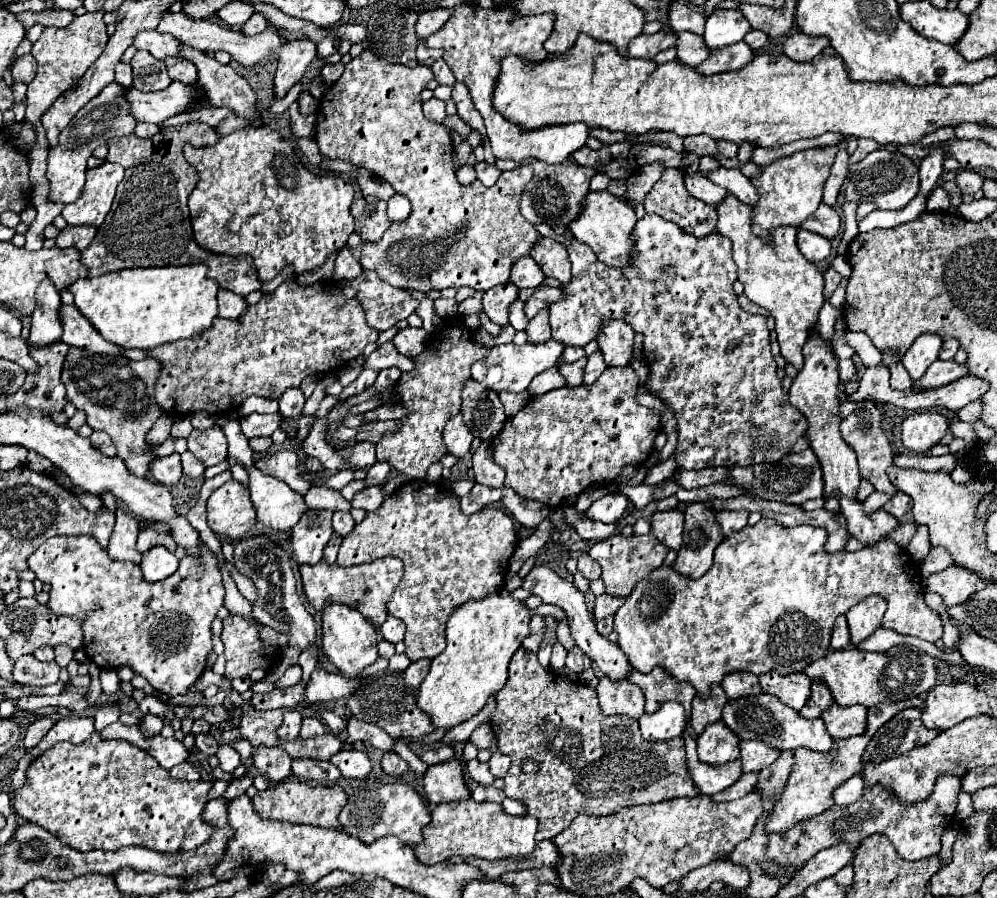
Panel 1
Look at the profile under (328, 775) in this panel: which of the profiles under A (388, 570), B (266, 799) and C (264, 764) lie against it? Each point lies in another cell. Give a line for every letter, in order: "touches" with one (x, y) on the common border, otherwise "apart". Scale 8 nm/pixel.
A: apart
B: touches (314, 784)
C: touches (291, 769)

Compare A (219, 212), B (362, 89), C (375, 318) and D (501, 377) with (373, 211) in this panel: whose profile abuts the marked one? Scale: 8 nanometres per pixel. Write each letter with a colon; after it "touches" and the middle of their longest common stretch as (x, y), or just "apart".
A: touches (352, 215)
B: touches (380, 237)
C: apart
D: apart

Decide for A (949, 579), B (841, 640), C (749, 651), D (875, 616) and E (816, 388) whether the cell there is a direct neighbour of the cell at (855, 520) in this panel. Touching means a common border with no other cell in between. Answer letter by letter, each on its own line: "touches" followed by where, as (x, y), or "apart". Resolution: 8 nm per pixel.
A: apart
B: apart
C: touches (877, 544)
D: apart
E: touches (847, 497)

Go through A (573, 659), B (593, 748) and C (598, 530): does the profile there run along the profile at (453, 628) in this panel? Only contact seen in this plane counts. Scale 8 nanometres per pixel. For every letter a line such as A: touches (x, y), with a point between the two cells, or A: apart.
A: apart
B: touches (507, 669)
C: apart

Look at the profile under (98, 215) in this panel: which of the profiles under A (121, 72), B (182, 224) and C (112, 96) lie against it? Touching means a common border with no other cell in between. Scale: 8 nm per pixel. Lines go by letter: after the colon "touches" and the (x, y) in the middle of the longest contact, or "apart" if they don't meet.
A: apart
B: touches (110, 207)
C: touches (81, 188)

